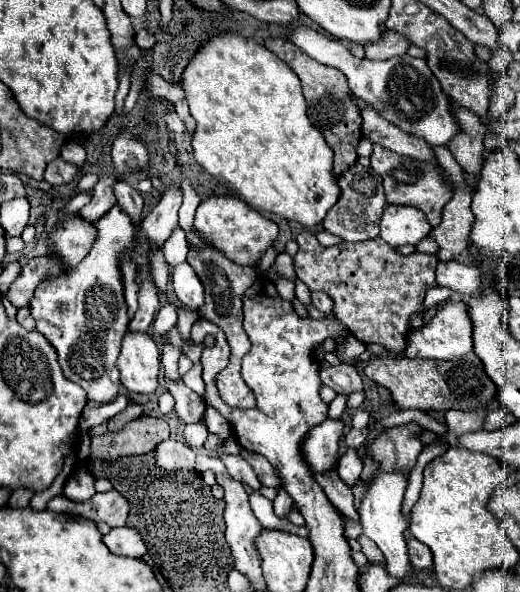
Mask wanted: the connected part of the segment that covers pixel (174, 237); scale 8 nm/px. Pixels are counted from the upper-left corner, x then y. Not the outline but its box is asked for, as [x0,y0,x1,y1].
[163,228,189,266]

